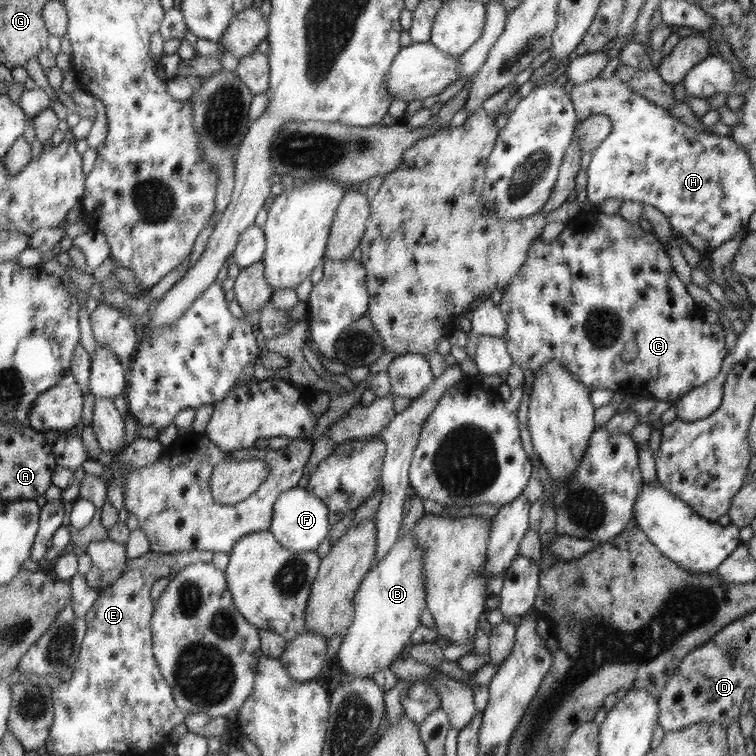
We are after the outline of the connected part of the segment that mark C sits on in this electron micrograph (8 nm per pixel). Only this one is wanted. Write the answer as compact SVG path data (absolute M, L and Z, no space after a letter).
M599 211L585 214L584 216L570 222L566 225L562 233L550 244L544 243L540 238L533 241L532 247L526 256L525 264L522 265L518 276L510 282L508 287L503 289L502 300L499 308L504 312L507 322L507 329L503 339L506 341L508 352L512 355L513 362L526 366L534 375L534 372L540 371L542 365L546 365L549 360L555 360L560 367L568 369L574 377L578 377L578 381L586 385L586 388L592 392L593 390L611 390L630 395L632 391L644 390L650 392L649 397L664 401L677 401L694 388L702 387L711 379L714 379L724 367L725 355L727 354L724 345L725 331L722 329L720 322L718 324L710 324L704 318L704 310L696 306L696 302L692 296L688 294L685 282L676 276L673 270L673 262L670 261L668 250L661 243L660 238L653 233L644 232L638 223L630 224L624 218L620 218L619 213L616 215L607 215Z

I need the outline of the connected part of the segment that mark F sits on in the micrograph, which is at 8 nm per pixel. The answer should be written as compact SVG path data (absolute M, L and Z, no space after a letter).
M304 484L285 490L274 503L273 521L269 531L290 552L316 551L326 540L330 529L329 508L325 501L314 496Z

